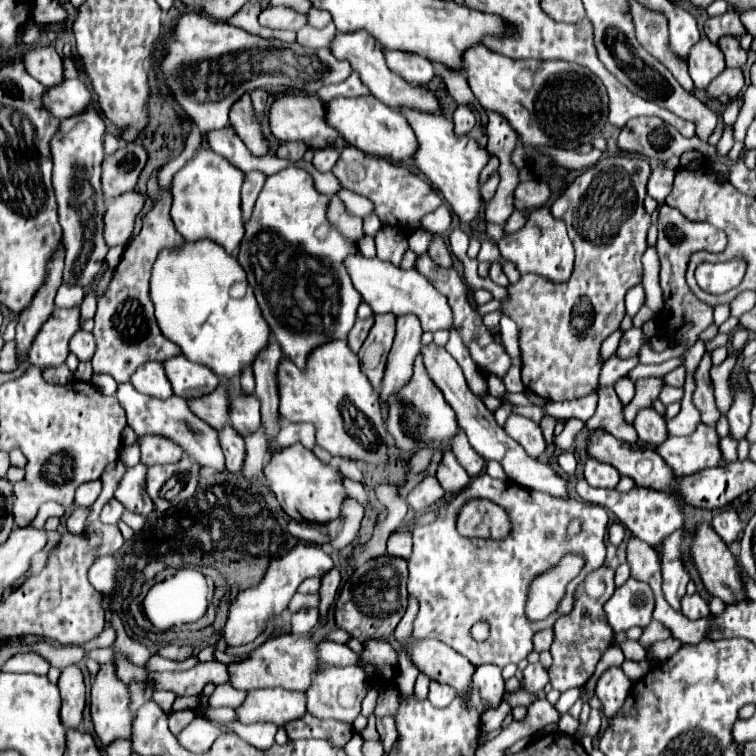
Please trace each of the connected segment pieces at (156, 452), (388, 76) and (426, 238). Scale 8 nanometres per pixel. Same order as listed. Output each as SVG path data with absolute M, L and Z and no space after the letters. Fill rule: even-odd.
M144 435L140 439L140 451L142 451L142 463L146 465L176 463L182 457L180 447L176 447L172 439L164 439L162 435Z
M356 31L356 33L336 33L336 37L330 43L330 51L336 59L346 59L354 71L360 73L362 83L370 89L370 93L380 99L382 103L386 103L388 107L410 107L410 109L418 109L418 111L432 111L438 113L440 105L438 99L434 97L432 91L428 91L426 87L414 87L410 83L406 83L404 79L400 79L396 73L392 73L386 67L384 55L382 55L382 45L368 35L366 31Z
M419 230L412 233L408 238L409 249L417 254L425 253L431 241L432 234L426 230Z

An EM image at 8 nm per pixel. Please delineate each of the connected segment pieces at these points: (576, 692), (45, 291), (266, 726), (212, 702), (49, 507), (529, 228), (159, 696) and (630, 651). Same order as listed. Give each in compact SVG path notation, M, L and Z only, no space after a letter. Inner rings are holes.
M572 688L563 692L555 707L561 714L568 712L581 694L582 688Z
M60 243L60 247L56 247L56 255L52 255L52 263L48 263L48 279L44 279L44 287L36 291L36 299L32 299L32 303L18 315L16 343L18 353L22 357L20 361L26 361L32 339L36 337L48 315L52 315L54 311L54 297L58 287L62 285L62 269L64 269L64 249Z
M226 723L229 731L236 731L236 735L240 739L244 739L246 743L254 745L254 747L260 747L260 749L268 749L272 747L276 741L274 741L274 735L278 731L278 727L274 723Z
M226 683L226 685L218 685L214 689L214 693L208 697L208 705L210 707L232 707L232 709L238 709L246 701L246 697L248 697L246 691L236 691L236 687Z
M44 503L42 507L40 507L40 511L38 511L38 515L36 515L36 519L30 522L32 527L36 527L41 529L44 527L44 523L46 523L46 519L50 519L50 517L64 517L68 513L68 509L66 507L62 507L62 505L58 505L58 503Z
M538 207L536 211L532 211L526 225L520 231L506 235L504 239L498 241L498 249L502 257L506 261L512 261L520 273L538 273L554 283L564 283L572 275L572 263L574 263L572 241L568 239L564 221L552 217L548 207Z
M155 691L152 696L153 700L167 714L172 712L172 705L176 699L176 693L173 691Z
M618 633L614 635L614 643L618 641L618 645L624 649L624 657L626 659L632 659L632 661L642 661L644 659L644 649L638 645L638 641L626 641L626 635L624 633Z

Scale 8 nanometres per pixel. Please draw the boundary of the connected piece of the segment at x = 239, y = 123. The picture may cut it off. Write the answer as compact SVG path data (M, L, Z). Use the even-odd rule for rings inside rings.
M242 95L230 109L230 125L256 157L268 155L268 139L262 133L260 119L252 111L250 95Z

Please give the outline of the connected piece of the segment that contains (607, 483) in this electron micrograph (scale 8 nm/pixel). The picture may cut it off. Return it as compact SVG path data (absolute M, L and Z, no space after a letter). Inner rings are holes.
M588 457L584 465L584 477L592 487L606 487L606 489L614 489L620 481L620 473L612 465L592 457Z

